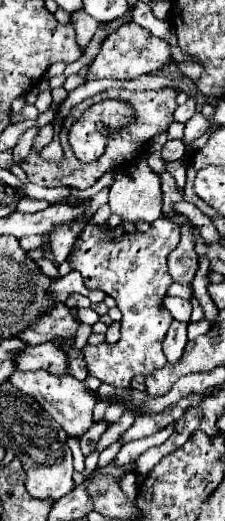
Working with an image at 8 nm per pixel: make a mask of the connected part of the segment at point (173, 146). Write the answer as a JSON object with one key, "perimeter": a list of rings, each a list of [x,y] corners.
{"perimeter":[[[169,140],[161,150],[162,158],[168,163],[182,159],[185,154],[186,147],[182,140]]]}

